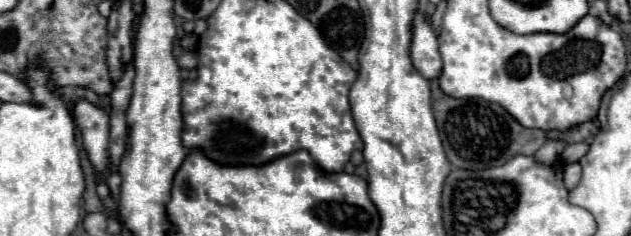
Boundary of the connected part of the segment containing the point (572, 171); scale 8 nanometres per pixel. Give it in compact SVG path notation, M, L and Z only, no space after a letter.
M579 163L565 165L565 177L563 179L565 179L567 189L573 189L579 183L579 179L581 179L581 165Z

